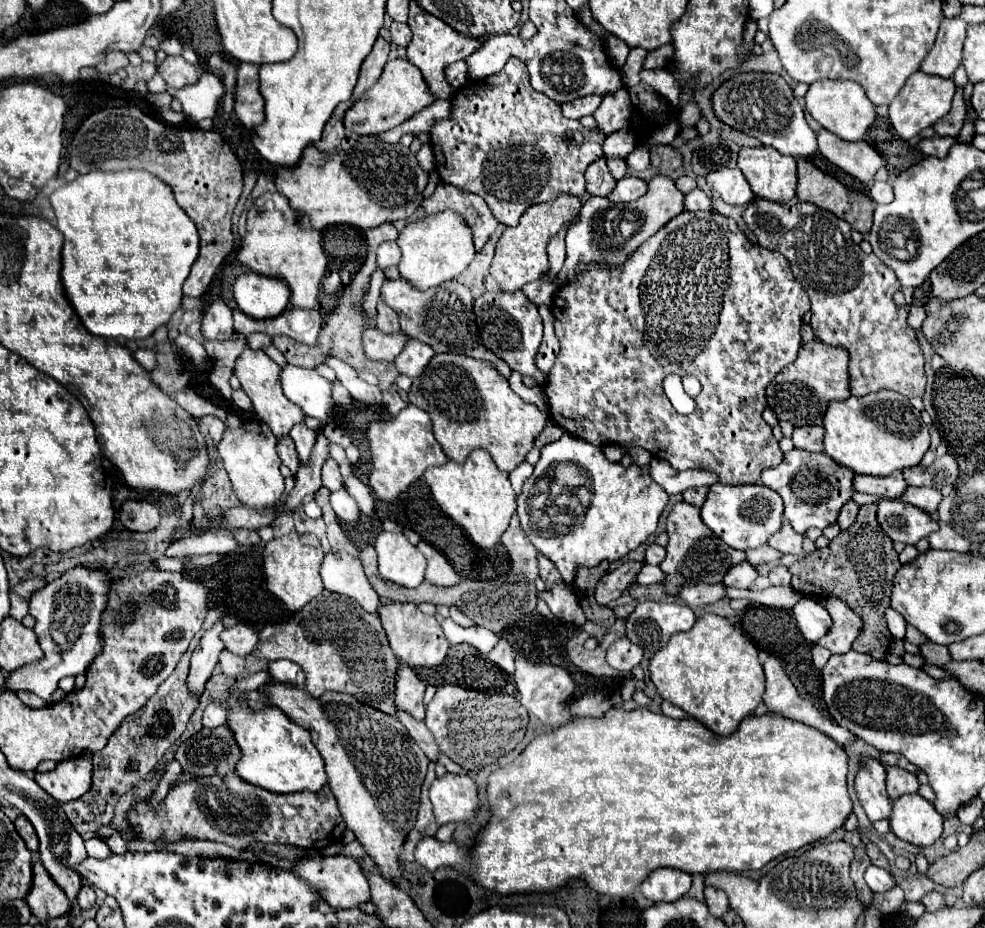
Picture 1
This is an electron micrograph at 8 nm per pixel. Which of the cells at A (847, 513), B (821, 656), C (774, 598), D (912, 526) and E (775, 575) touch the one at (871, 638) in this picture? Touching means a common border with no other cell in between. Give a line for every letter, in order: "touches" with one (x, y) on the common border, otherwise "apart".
A: touches (853, 520)
B: apart
C: touches (796, 591)
D: touches (881, 526)
E: touches (791, 575)

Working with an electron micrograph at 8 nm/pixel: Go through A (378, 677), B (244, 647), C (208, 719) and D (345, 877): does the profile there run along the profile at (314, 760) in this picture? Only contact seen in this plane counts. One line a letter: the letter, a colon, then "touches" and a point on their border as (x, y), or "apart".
A: apart
B: apart
C: touches (226, 716)
D: apart

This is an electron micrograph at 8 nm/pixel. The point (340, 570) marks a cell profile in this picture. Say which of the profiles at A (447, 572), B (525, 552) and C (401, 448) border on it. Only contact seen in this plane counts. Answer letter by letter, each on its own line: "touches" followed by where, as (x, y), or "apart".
A: apart
B: touches (368, 579)
C: apart

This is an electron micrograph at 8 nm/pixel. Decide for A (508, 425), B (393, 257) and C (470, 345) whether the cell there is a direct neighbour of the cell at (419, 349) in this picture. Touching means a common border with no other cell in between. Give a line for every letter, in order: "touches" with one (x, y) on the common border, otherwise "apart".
A: touches (425, 367)
B: apart
C: touches (425, 343)

